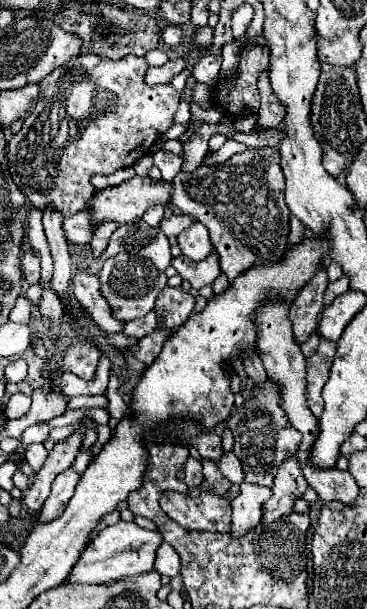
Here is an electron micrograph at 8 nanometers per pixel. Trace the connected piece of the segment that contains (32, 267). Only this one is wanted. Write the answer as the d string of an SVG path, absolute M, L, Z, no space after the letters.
M28 249L22 257L22 273L28 285L36 285L40 279L40 255L34 249Z

